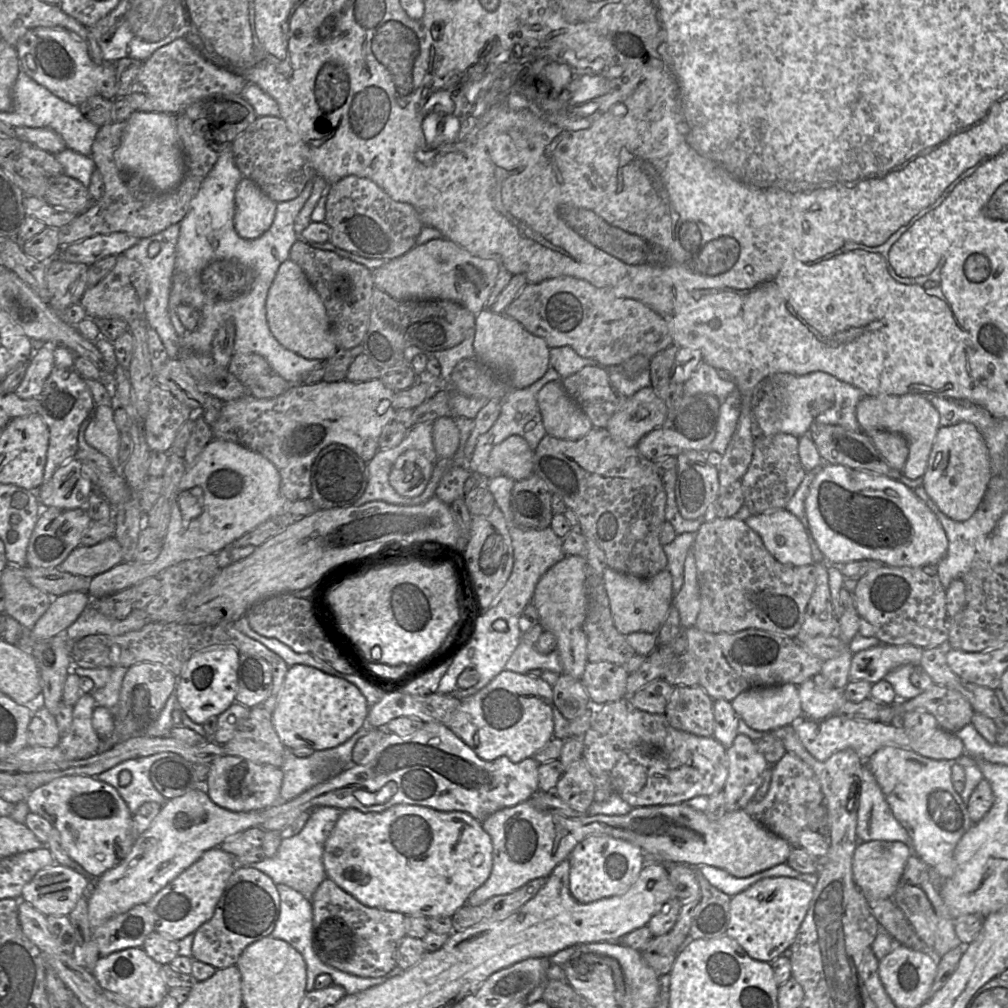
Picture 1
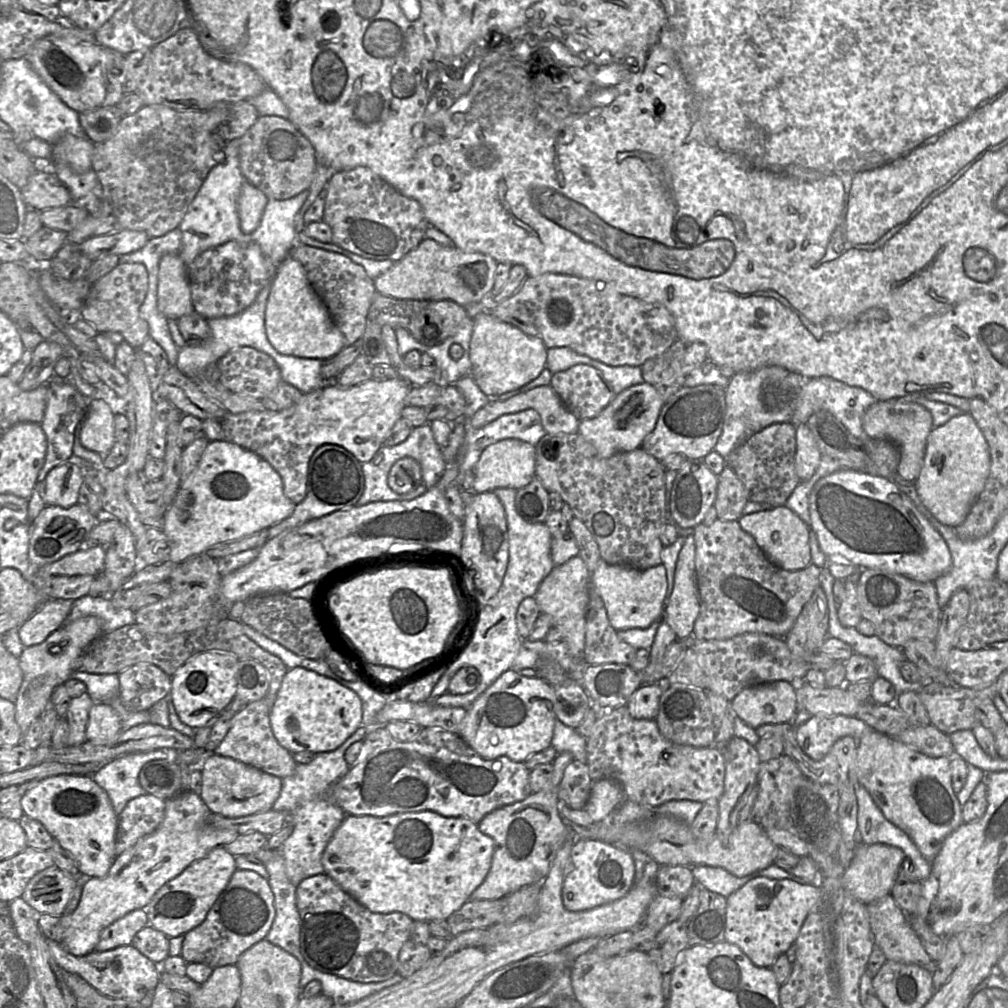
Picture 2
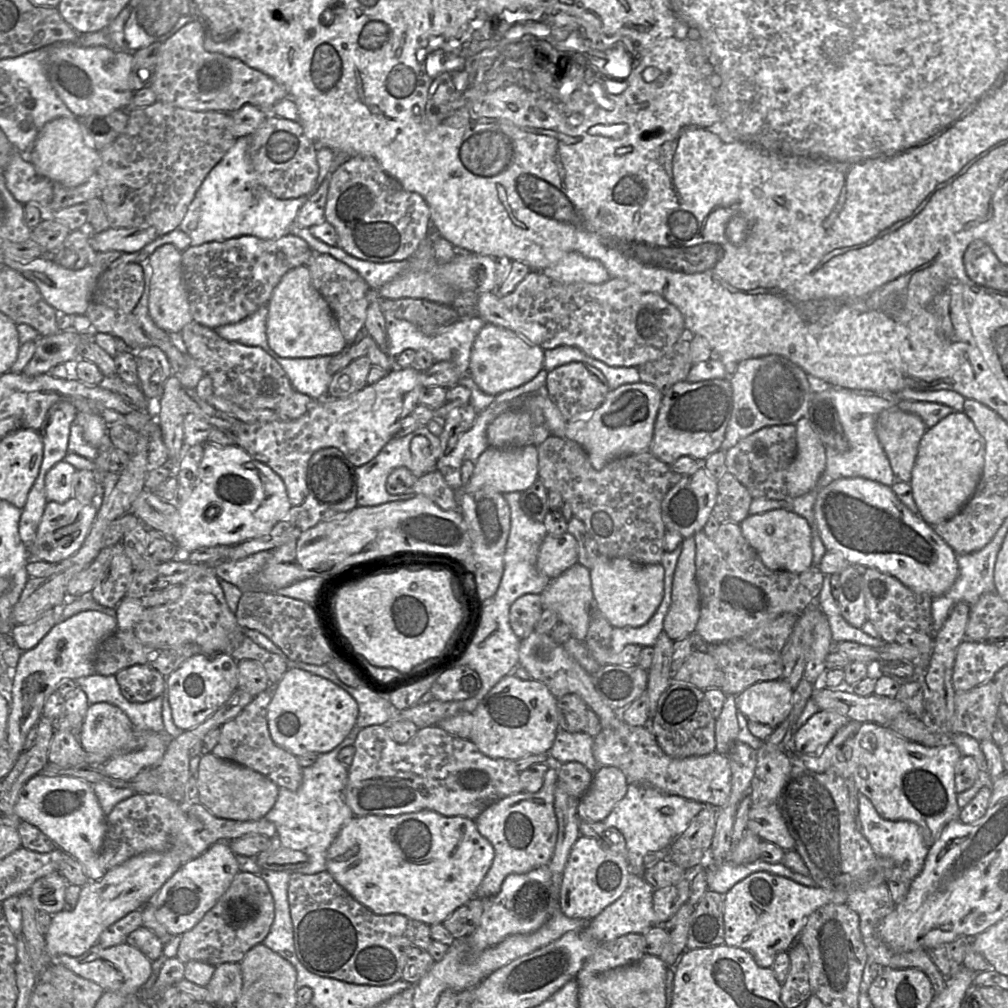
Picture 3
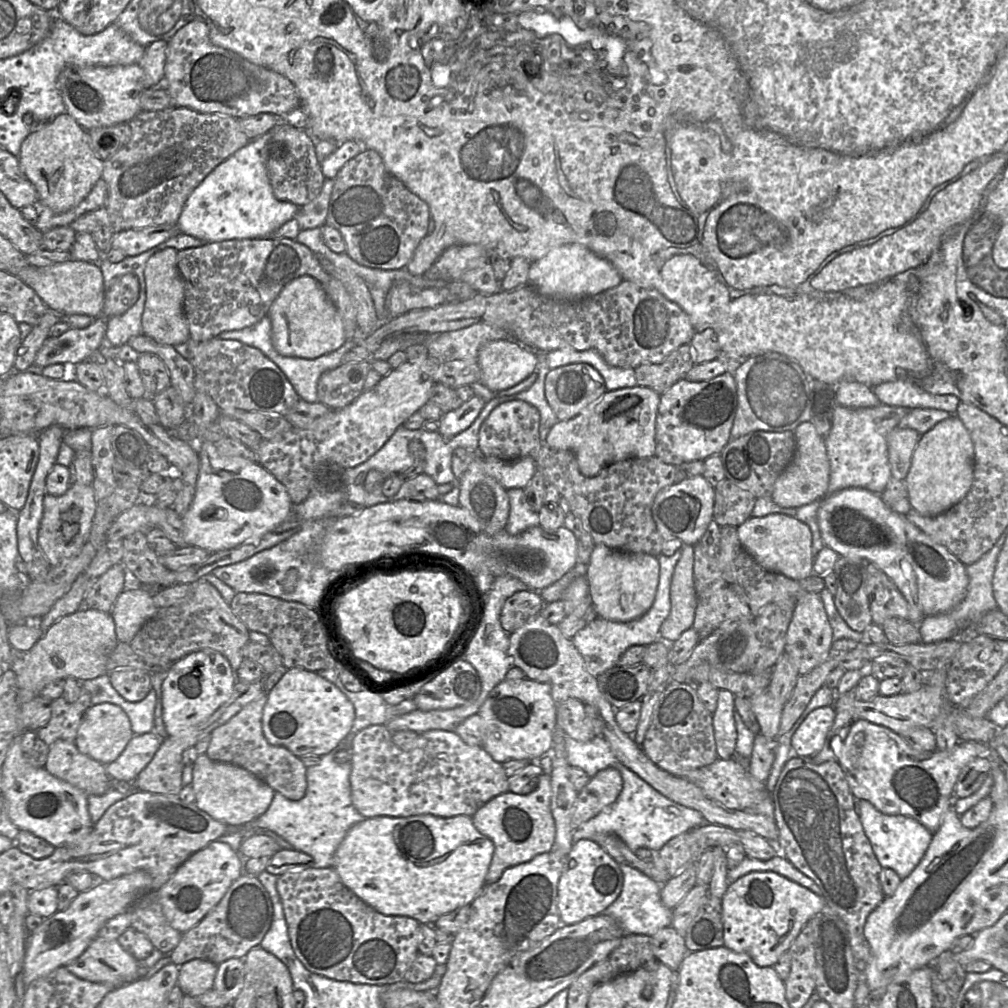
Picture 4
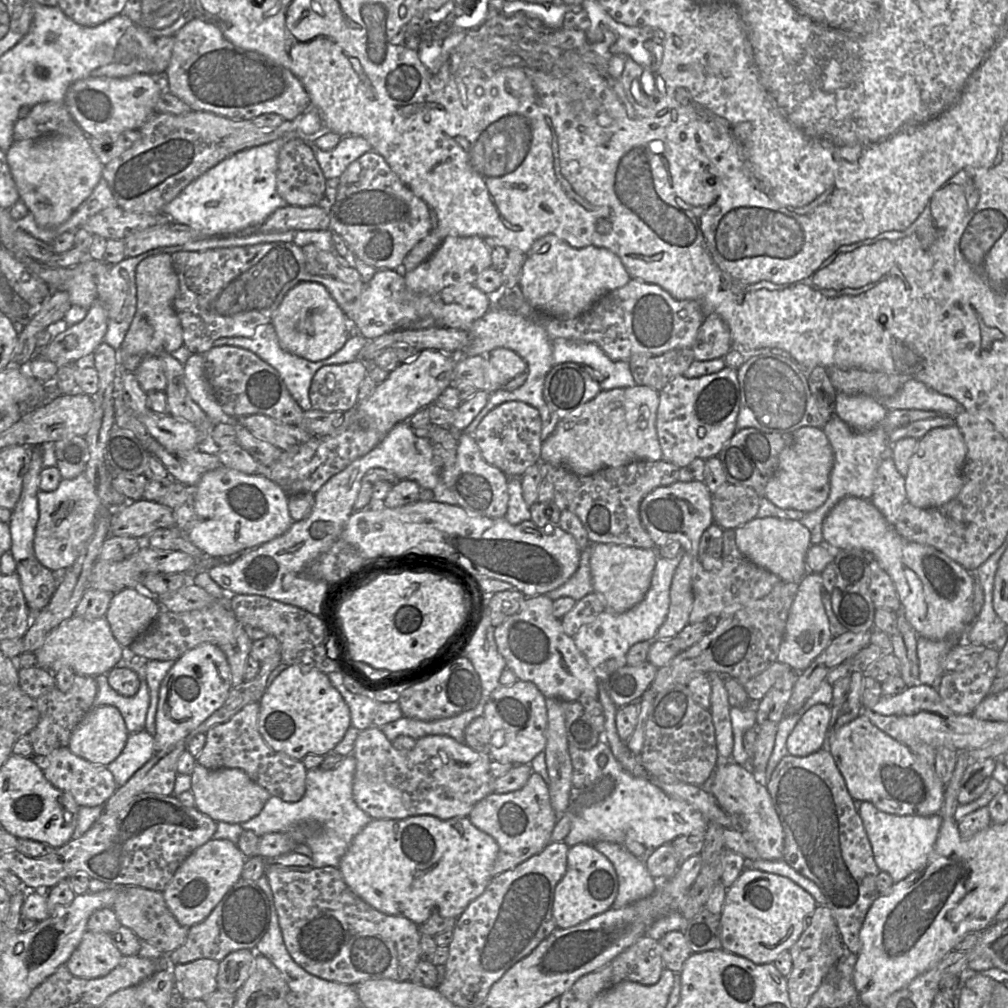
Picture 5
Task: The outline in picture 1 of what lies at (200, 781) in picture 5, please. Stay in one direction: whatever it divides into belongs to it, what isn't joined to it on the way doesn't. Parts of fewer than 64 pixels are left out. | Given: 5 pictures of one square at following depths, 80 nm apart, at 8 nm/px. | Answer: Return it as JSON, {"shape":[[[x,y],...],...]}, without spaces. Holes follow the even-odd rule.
{"shape":[[[226,755],[210,764],[210,770],[205,782],[205,792],[212,802],[229,811],[262,811],[274,806],[279,799],[282,780],[283,773],[280,768]]]}

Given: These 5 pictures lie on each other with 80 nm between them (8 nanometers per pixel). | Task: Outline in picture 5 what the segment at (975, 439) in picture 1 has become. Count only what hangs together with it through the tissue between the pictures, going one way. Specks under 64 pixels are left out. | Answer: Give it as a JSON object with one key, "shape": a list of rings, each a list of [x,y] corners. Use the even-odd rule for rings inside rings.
{"shape":[[[956,424],[928,431],[918,440],[905,476],[907,501],[917,508],[941,506],[955,498],[963,486],[966,443]]]}

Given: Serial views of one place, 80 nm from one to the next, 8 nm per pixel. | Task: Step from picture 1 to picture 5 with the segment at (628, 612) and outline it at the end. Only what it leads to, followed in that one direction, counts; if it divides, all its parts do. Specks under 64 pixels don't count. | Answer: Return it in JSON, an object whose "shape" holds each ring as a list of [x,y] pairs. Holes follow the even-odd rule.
{"shape":[[[593,544],[590,559],[593,592],[605,602],[607,610],[624,613],[639,604],[648,592],[658,559],[655,549],[642,549],[624,545]]]}

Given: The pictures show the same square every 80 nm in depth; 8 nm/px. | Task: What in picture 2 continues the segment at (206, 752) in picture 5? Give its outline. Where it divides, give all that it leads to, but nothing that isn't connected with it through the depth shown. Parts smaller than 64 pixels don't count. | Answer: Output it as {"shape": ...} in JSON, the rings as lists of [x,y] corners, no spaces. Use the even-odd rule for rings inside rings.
{"shape":[[[265,698],[245,705],[231,719],[231,726],[221,744],[213,751],[219,756],[232,758],[280,779],[291,776],[297,762],[293,754],[275,739],[270,725],[270,708]]]}

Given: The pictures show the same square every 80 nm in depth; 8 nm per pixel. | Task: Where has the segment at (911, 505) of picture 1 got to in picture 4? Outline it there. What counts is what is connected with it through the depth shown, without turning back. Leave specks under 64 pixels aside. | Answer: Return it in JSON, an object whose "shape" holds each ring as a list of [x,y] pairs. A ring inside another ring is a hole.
{"shape":[[[846,488],[829,498],[823,498],[818,510],[818,526],[826,546],[840,556],[866,559],[894,582],[909,605],[908,621],[913,624],[919,625],[927,616],[950,611],[966,595],[969,584],[966,566],[910,522],[906,515],[891,510],[880,494],[863,488]]]}

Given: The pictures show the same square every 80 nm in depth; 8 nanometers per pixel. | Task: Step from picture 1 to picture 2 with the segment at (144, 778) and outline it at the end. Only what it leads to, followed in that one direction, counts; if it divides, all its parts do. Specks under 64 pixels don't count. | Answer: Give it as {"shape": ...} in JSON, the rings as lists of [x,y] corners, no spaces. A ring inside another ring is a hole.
{"shape":[[[157,749],[126,754],[108,762],[92,775],[92,779],[107,793],[115,813],[119,815],[130,800],[147,793],[138,781],[141,768],[154,760],[175,757],[176,751]]]}

